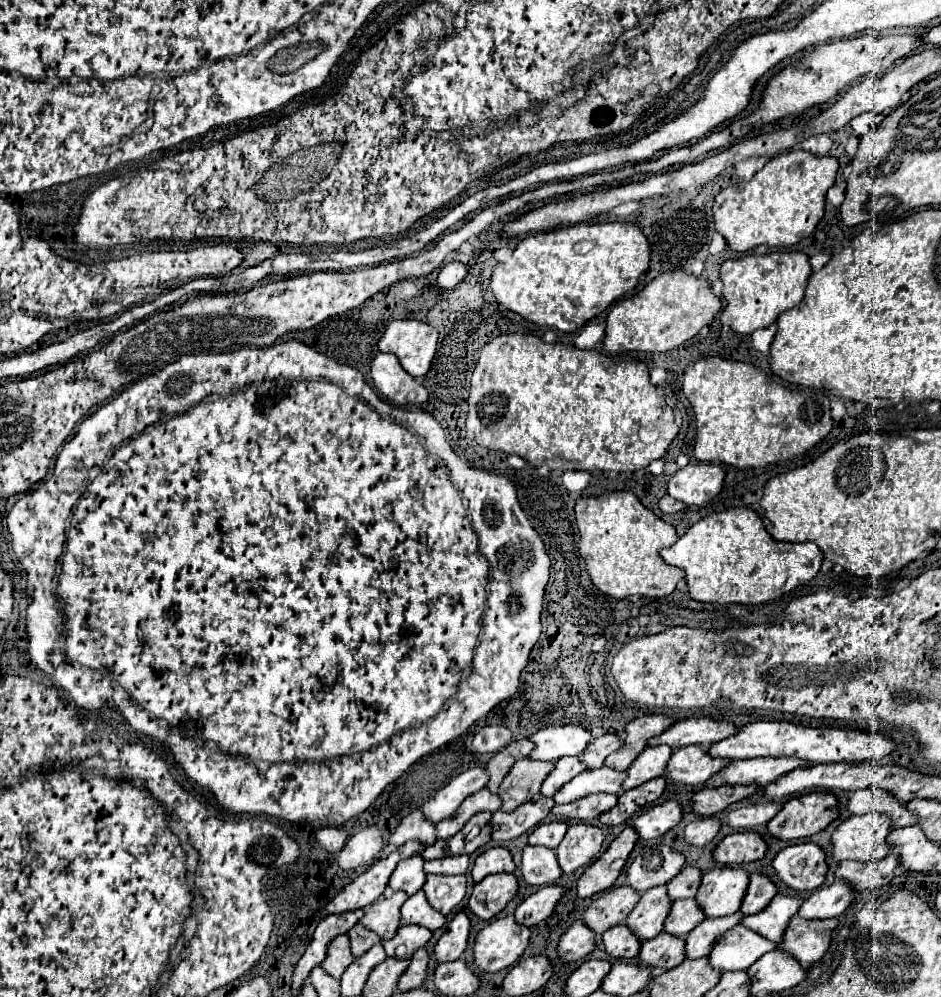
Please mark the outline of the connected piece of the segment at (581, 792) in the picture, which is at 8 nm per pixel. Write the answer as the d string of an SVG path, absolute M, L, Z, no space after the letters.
M607 766L597 768L597 770L585 770L579 776L575 776L571 782L559 790L553 800L555 804L567 804L577 798L583 798L587 794L597 794L597 792L609 792L609 794L621 794L625 772L611 770Z

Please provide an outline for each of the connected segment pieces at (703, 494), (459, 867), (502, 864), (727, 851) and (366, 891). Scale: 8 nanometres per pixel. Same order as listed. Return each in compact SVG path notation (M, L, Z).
M687 464L667 484L667 494L687 506L701 506L713 500L723 488L725 472L717 464Z
M447 856L439 860L427 860L425 872L429 874L465 874L469 866L469 856Z
M489 848L475 860L471 874L475 882L481 882L489 874L513 872L513 870L515 870L515 862L507 848Z
M735 832L725 836L715 848L715 860L723 866L749 864L761 860L767 852L767 842L757 832Z
M407 842L401 848L397 848L395 852L391 852L387 858L377 860L373 868L369 868L365 874L361 874L351 884L347 884L327 906L323 906L321 914L323 916L325 914L341 914L341 912L369 906L383 894L395 866L401 860L411 858L413 854L421 854L423 848L425 848L423 842Z

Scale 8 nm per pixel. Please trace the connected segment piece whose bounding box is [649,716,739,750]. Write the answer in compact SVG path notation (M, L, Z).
M699 716L699 718L685 718L675 722L669 730L665 730L661 736L655 736L649 740L649 746L657 746L657 744L667 744L671 748L681 748L681 746L689 746L689 744L701 744L701 746L709 746L715 744L727 736L733 736L735 732L739 732L739 728L733 722L723 722L723 720L713 720L707 716Z

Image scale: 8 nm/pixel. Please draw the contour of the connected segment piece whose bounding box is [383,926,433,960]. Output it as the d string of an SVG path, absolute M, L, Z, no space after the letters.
M401 926L401 928L397 930L395 938L387 940L383 946L385 946L387 956L395 958L395 948L397 948L399 944L405 944L405 946L407 946L405 958L409 960L411 954L413 954L417 948L425 946L425 944L431 940L431 936L433 936L433 932L427 930L427 928L423 928L423 926Z

